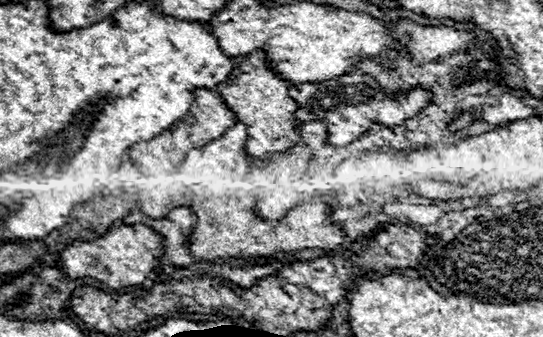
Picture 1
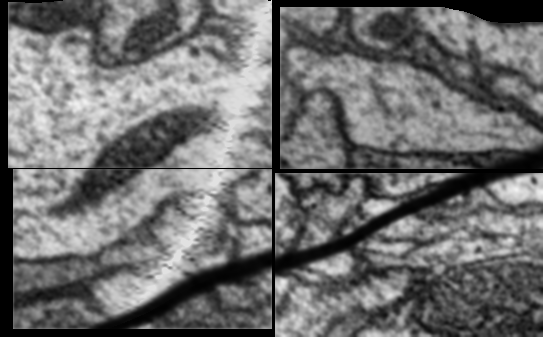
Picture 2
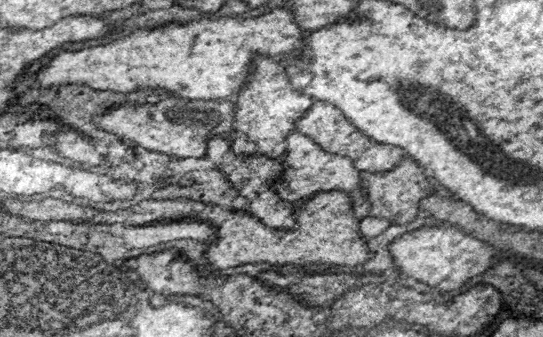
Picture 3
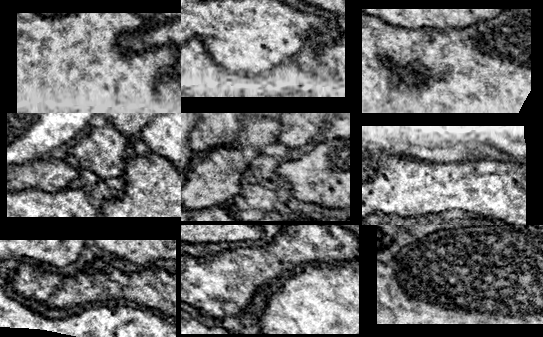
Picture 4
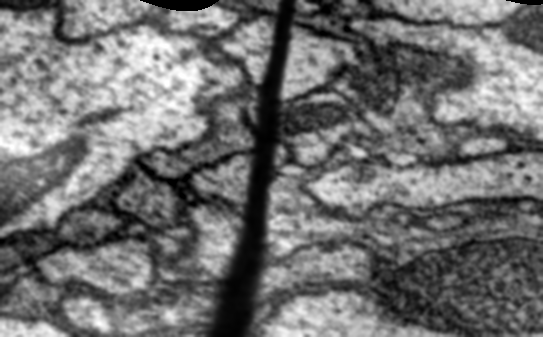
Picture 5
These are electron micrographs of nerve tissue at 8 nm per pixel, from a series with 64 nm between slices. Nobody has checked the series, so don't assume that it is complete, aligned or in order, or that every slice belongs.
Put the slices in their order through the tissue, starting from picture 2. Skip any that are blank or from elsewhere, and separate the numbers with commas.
2, 3, 1, 5, 4

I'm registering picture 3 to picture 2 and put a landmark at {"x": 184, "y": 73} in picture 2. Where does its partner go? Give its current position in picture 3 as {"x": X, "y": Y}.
{"x": 381, "y": 27}

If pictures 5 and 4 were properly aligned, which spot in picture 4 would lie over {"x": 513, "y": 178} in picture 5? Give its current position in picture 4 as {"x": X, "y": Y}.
{"x": 492, "y": 187}

